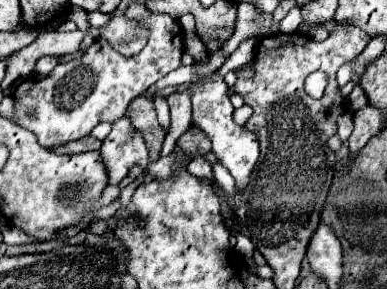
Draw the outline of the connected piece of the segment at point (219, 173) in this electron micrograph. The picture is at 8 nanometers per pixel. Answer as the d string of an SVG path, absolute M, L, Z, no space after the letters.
M217 161L213 165L213 175L215 182L217 180L217 184L223 188L225 193L228 196L233 197L236 192L235 180L230 175L229 171L220 163L220 161Z

